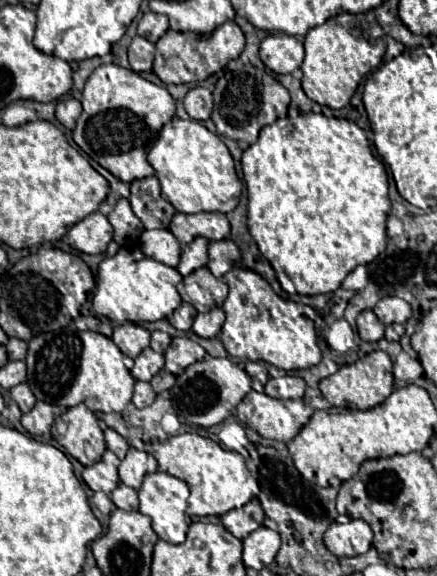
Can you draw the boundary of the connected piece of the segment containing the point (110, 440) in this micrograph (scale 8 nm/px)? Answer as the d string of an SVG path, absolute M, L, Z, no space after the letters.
M105 430L105 440L107 440L107 448L111 448L111 452L115 452L121 460L125 458L125 454L127 454L127 450L129 450L129 442L121 436L121 434L117 434L115 430Z

